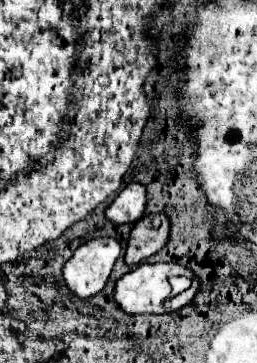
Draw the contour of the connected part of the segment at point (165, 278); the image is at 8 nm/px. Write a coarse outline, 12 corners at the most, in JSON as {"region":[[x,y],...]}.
{"region":[[177,262],[143,264],[117,280],[115,302],[127,314],[165,314],[171,276],[199,280]]}

